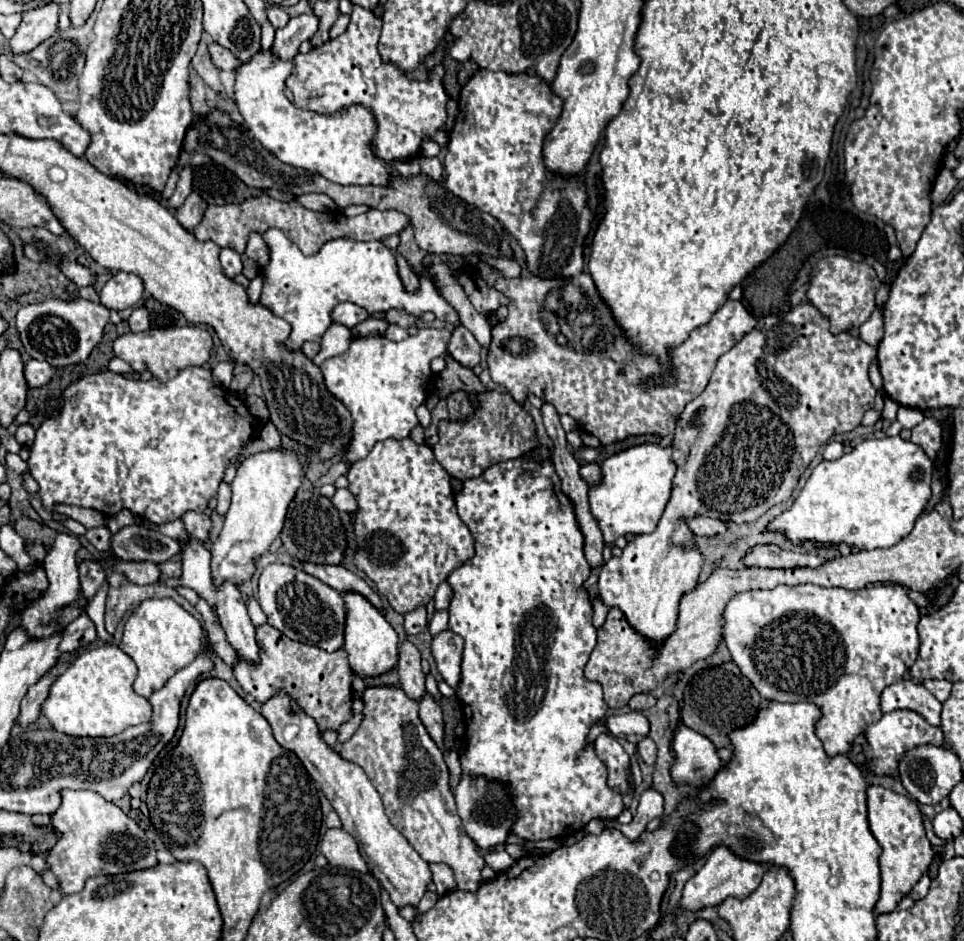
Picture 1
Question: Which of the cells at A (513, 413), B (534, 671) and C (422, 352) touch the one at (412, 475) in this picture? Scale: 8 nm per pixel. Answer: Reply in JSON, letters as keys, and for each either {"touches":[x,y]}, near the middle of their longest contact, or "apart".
{"A":{"touches":[439,462]},"B":{"touches":[471,535]},"C":{"touches":[380,441]}}

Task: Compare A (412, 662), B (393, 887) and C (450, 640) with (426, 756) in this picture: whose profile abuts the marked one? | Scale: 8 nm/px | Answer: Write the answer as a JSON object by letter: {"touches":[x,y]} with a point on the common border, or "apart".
{"A":{"touches":[408,695]},"B":{"touches":[383,806]},"C":"apart"}

